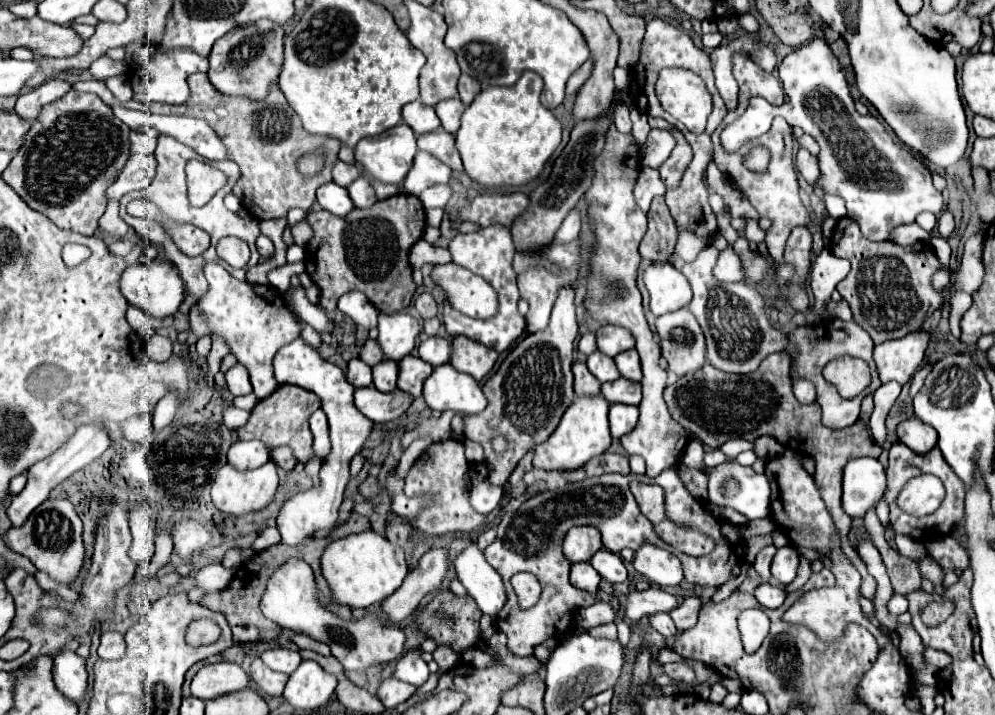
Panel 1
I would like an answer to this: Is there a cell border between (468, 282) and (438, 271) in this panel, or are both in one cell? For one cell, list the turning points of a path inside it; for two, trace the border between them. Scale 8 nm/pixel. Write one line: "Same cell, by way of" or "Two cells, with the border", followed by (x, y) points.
Same cell, by way of (452, 284)

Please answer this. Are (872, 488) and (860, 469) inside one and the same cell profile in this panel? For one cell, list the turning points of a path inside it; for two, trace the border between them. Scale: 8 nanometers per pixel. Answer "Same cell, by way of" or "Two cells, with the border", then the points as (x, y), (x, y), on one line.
Same cell, by way of (867, 479)

